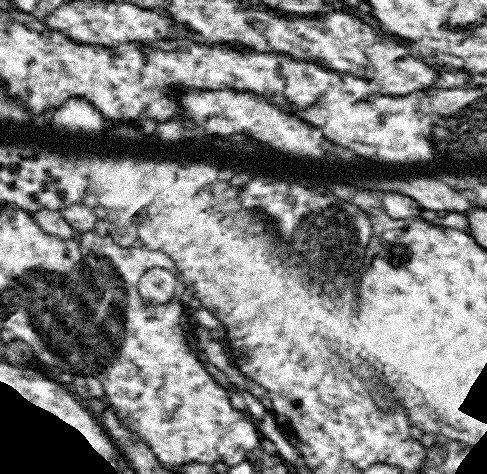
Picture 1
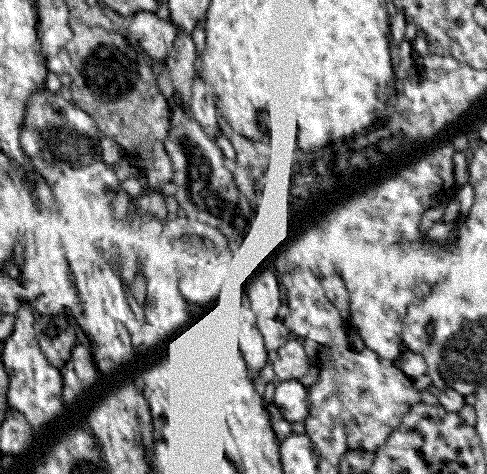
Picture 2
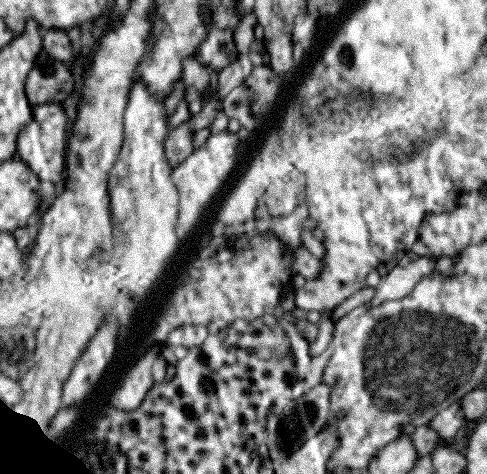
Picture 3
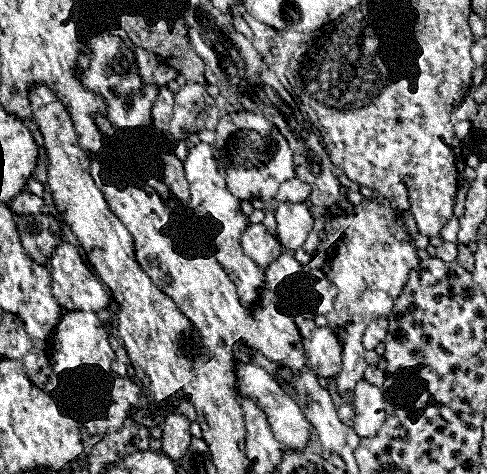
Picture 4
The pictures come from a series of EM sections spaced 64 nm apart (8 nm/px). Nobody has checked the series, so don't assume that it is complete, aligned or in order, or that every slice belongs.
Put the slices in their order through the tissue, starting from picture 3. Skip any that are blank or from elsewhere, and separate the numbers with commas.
3, 4, 2, 1

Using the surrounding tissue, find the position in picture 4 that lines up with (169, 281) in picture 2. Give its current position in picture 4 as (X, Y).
(214, 182)

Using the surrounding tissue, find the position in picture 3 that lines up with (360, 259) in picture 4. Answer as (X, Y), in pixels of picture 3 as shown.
(225, 276)

